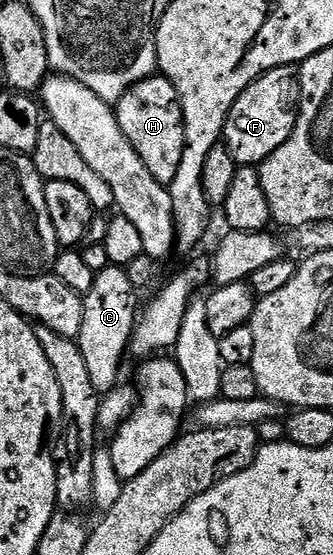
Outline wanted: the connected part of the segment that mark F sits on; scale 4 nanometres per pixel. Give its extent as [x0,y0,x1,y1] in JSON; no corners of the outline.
[222,65,298,166]

